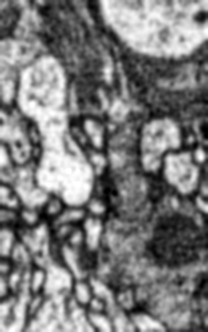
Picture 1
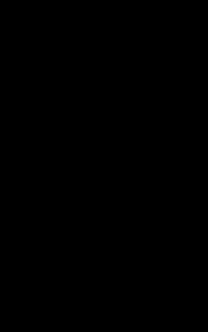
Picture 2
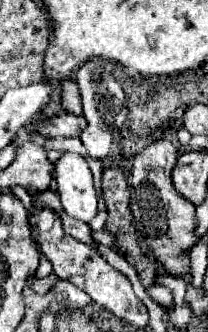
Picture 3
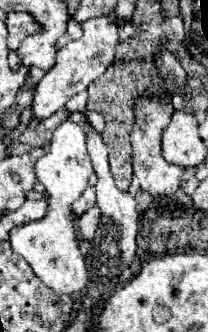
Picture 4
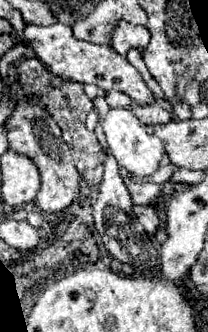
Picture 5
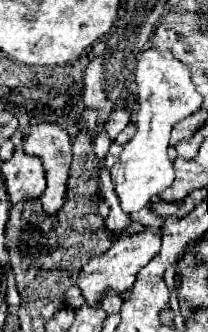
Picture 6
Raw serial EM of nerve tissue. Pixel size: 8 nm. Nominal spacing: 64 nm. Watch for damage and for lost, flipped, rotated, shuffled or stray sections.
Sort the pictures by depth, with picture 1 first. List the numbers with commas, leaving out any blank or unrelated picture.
1, 6, 4, 5, 3

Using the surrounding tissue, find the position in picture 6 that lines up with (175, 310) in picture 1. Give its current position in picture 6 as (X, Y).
(32, 310)

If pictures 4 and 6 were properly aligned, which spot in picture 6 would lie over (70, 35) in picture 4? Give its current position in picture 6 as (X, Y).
(117, 300)

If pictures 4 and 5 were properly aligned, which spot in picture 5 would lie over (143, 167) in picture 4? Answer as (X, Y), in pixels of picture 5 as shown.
(68, 184)

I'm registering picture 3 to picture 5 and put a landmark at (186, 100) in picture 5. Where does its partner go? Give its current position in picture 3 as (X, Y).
(7, 207)

